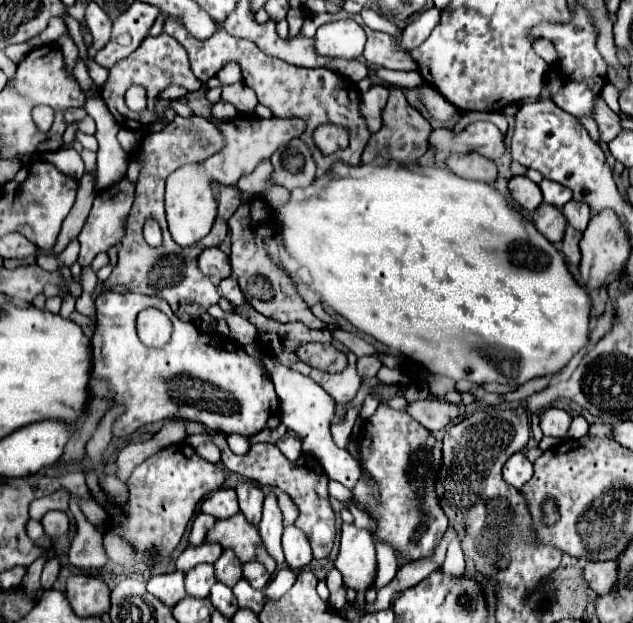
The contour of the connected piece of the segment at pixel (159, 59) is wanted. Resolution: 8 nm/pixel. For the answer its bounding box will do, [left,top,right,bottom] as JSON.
[100,33,202,129]

